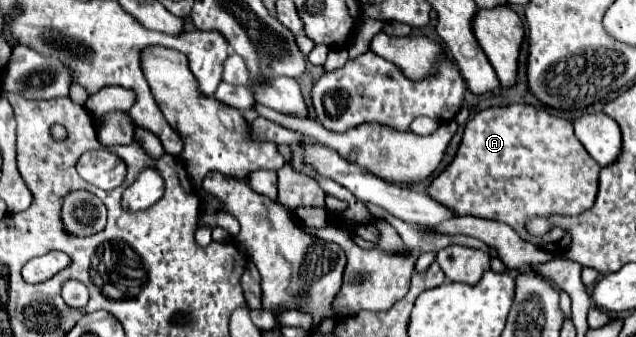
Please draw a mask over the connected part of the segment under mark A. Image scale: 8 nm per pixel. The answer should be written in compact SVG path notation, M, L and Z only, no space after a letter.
M534 105L490 107L476 113L460 141L450 165L434 177L428 191L434 201L450 207L456 217L472 215L510 225L524 241L560 257L570 247L564 229L552 229L544 237L526 233L524 223L534 215L578 215L594 205L600 167L574 135L568 119Z

